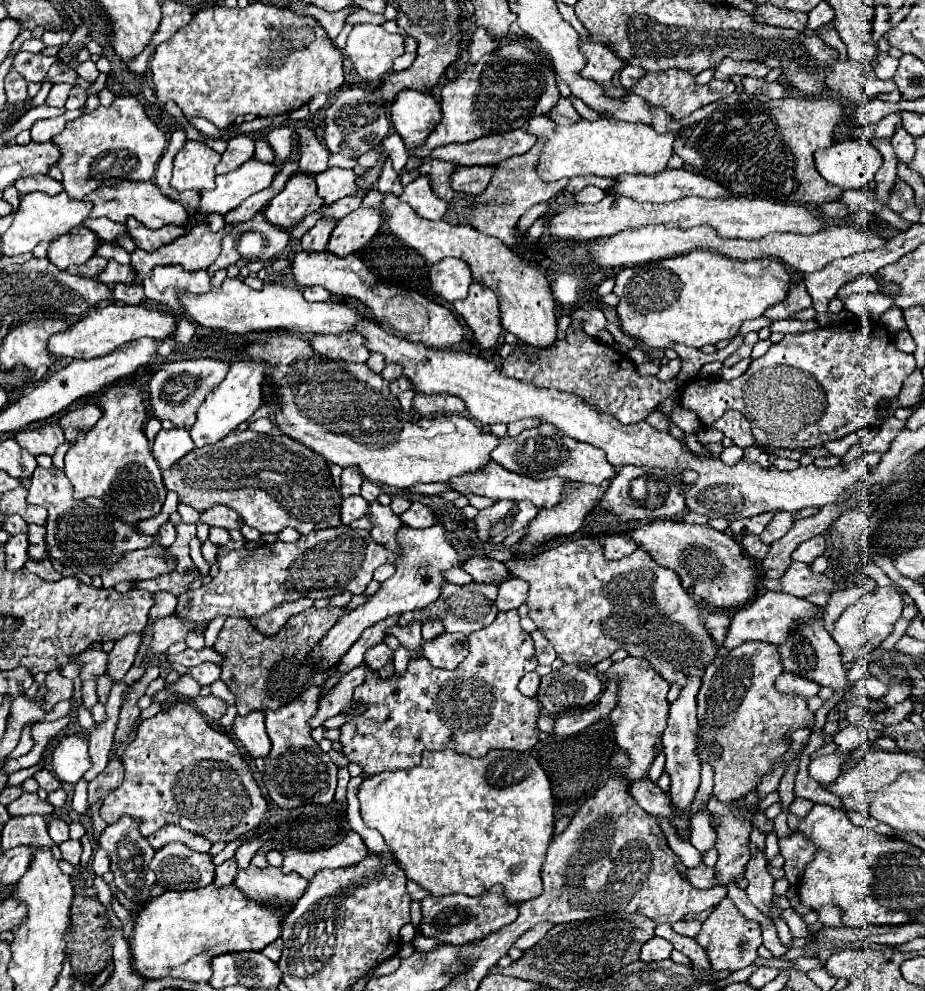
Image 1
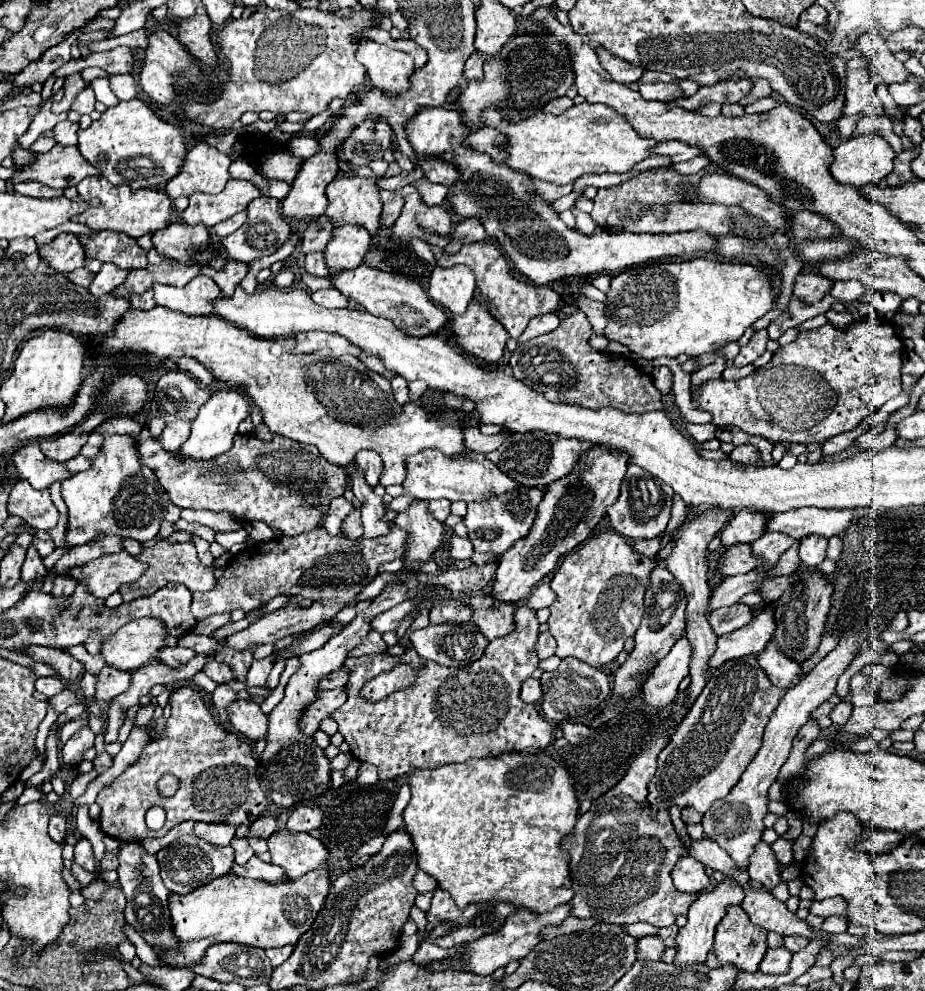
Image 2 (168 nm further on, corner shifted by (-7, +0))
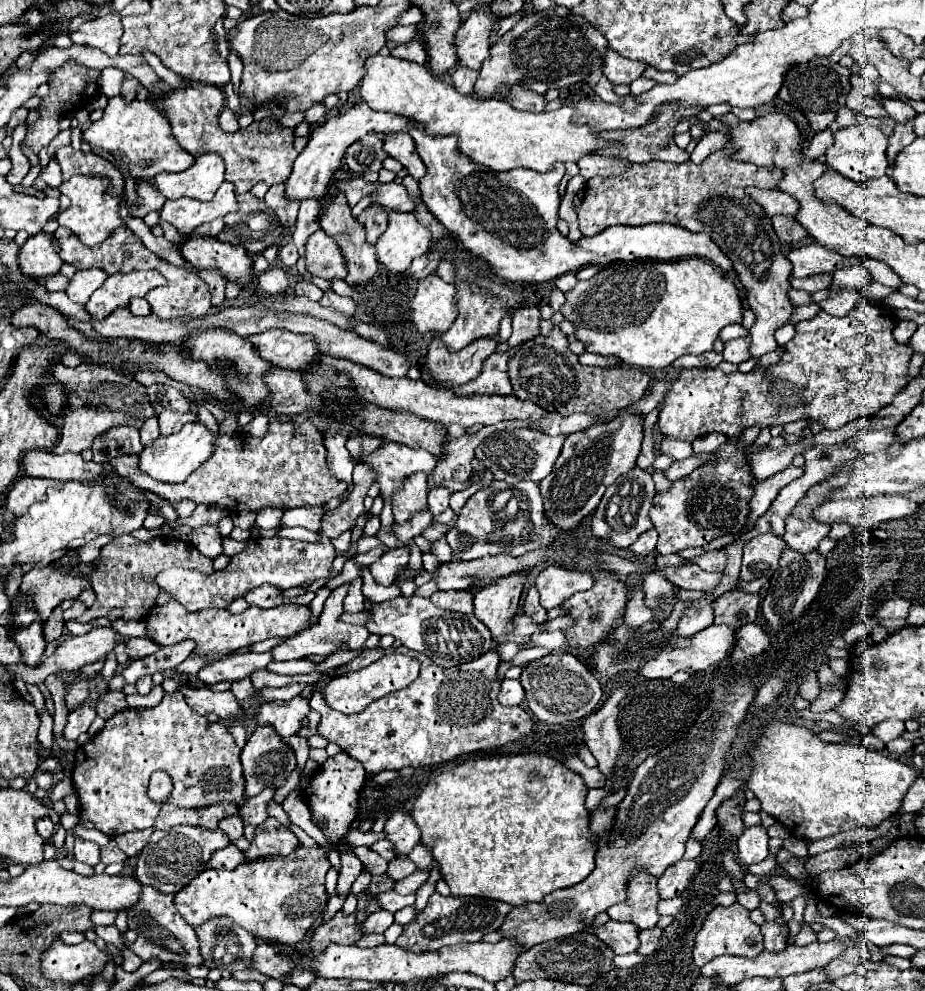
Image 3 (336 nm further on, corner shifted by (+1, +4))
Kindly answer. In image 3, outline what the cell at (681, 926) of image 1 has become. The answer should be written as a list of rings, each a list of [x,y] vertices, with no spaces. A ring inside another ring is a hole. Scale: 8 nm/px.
[[[653,928],[653,930],[641,930],[639,932],[639,940],[641,940],[641,946],[639,946],[639,954],[645,954],[645,956],[649,956],[649,954],[653,954],[655,950],[657,950],[657,946],[659,946],[659,938],[661,938],[661,934],[663,934],[663,930],[661,928]]]

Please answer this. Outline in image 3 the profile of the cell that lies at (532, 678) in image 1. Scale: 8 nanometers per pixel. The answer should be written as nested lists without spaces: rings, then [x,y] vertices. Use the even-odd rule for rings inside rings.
[[[503,680],[501,682],[501,692],[499,692],[499,700],[501,704],[507,704],[507,706],[517,706],[525,700],[525,690],[521,686],[519,680]]]

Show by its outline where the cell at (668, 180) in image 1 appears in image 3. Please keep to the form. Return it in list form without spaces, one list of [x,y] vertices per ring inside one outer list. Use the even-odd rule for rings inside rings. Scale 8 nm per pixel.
[[[745,188],[745,194],[755,200],[769,218],[773,218],[775,214],[783,214],[783,216],[795,216],[797,214],[797,200],[781,190],[761,190],[761,188]]]

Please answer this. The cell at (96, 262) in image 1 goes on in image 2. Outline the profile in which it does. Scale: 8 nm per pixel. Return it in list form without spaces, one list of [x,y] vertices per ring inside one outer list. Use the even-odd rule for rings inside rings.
[[[81,268],[81,270],[73,270],[73,272],[69,272],[67,278],[69,278],[73,284],[77,284],[77,286],[87,288],[87,286],[91,284],[91,280],[93,280],[93,274],[87,272],[85,268]]]

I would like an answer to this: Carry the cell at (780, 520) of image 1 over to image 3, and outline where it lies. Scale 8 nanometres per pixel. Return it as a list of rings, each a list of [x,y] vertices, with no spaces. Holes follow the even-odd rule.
[[[767,532],[743,546],[743,566],[741,580],[751,582],[761,576],[771,576],[777,570],[777,562],[785,550],[785,542],[781,536]]]

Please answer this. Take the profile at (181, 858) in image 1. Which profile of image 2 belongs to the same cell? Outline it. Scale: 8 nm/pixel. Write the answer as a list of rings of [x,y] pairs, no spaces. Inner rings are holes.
[[[181,836],[173,844],[165,846],[155,854],[159,868],[161,868],[161,880],[173,894],[187,894],[201,884],[209,884],[217,876],[223,876],[231,872],[235,860],[233,860],[233,848],[231,846],[213,846],[197,836]]]

